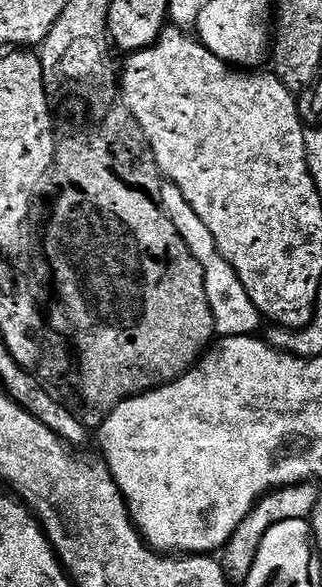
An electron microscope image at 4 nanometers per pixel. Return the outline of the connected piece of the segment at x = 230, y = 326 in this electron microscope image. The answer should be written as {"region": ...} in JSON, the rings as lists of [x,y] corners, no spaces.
{"region":[[[164,182],[160,203],[173,221],[174,227],[178,229],[179,236],[185,241],[186,247],[197,257],[198,263],[205,272],[206,296],[213,311],[216,334],[222,338],[256,334],[260,325],[263,325],[262,315],[245,292],[240,278],[229,263],[221,257],[208,226],[201,221],[197,213],[193,212],[193,207],[189,205],[181,189],[172,183]]]}

